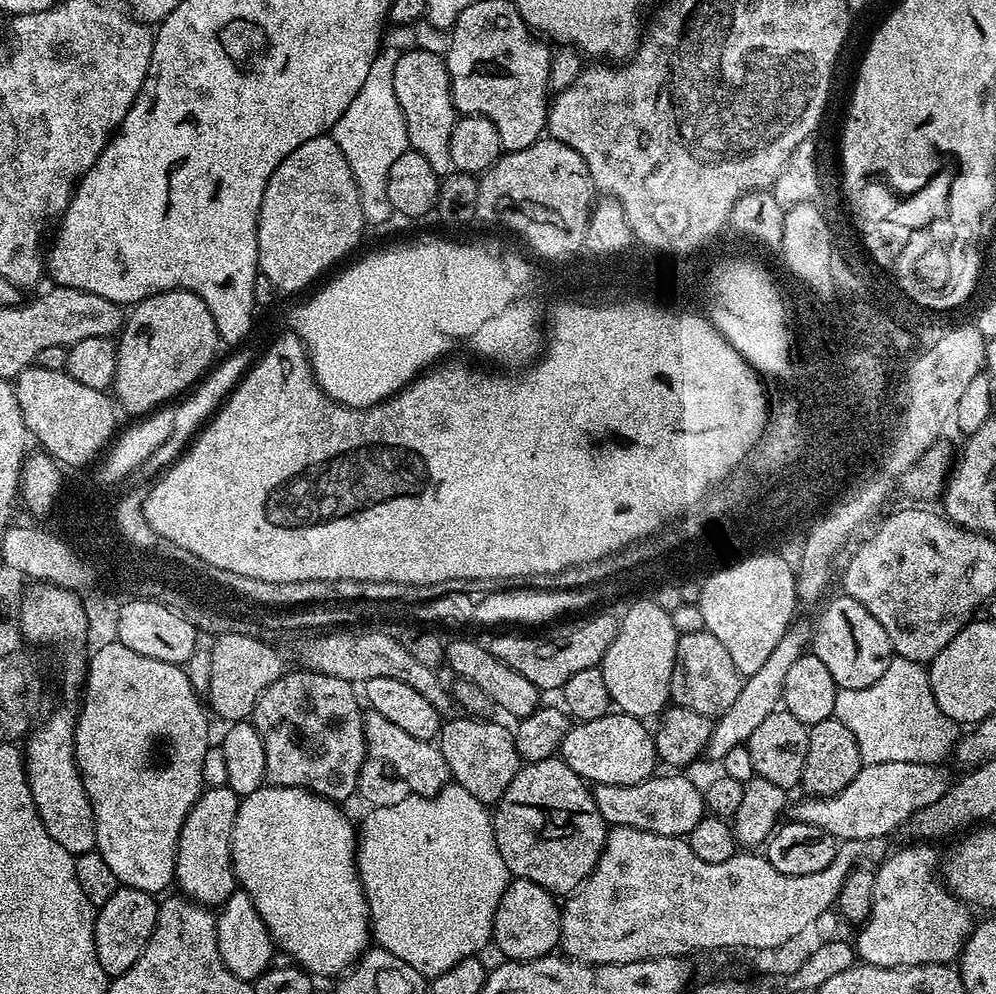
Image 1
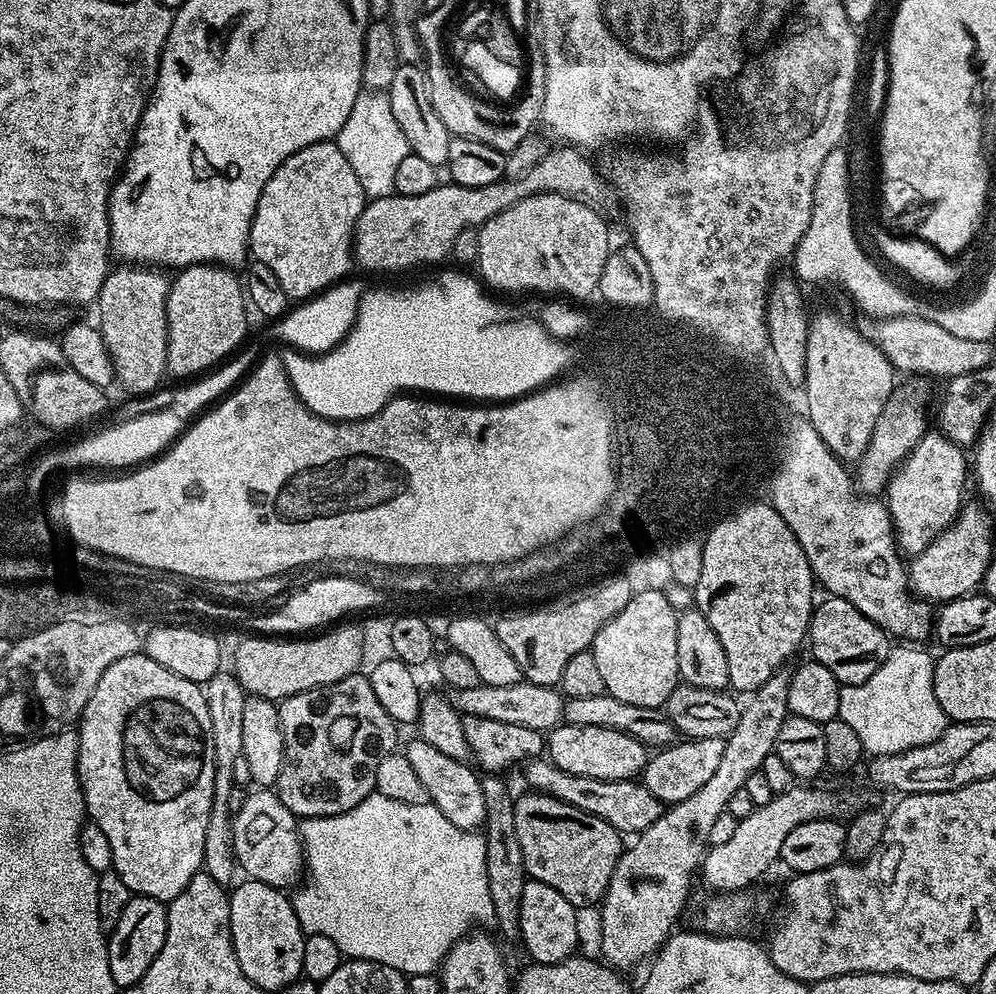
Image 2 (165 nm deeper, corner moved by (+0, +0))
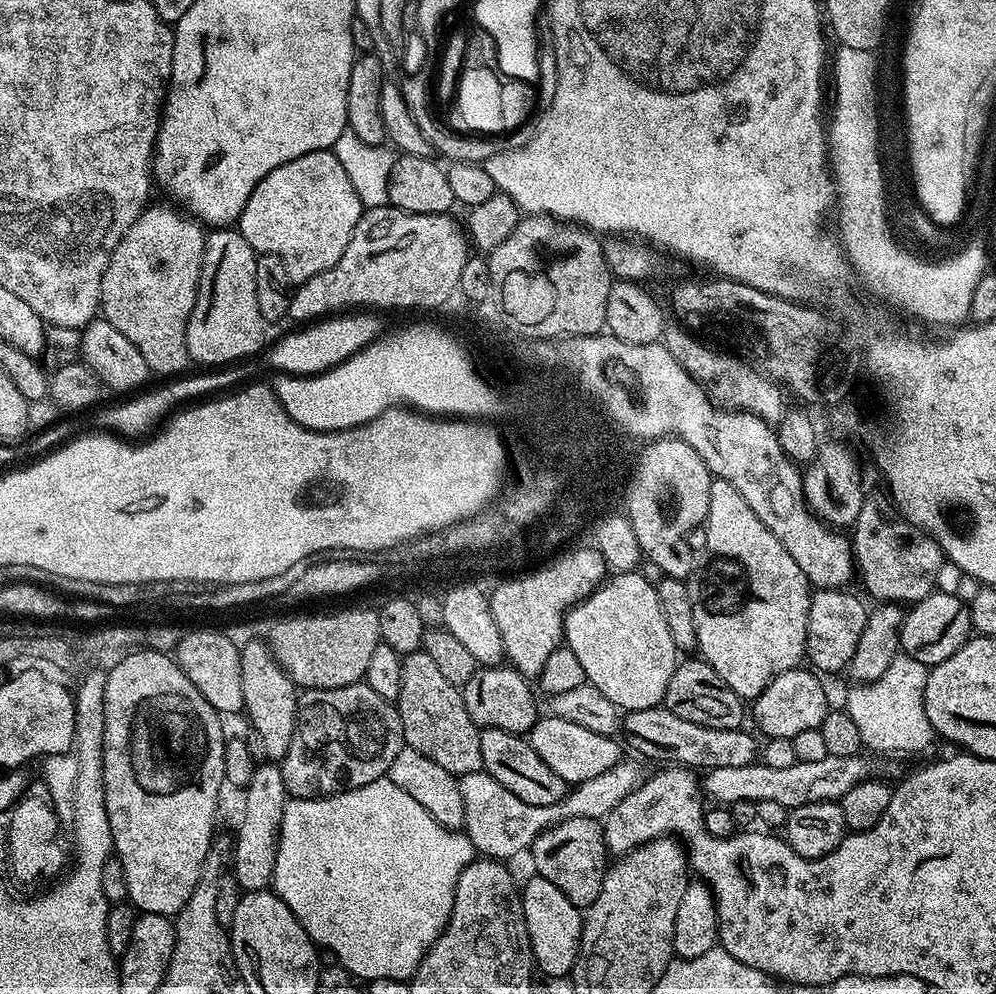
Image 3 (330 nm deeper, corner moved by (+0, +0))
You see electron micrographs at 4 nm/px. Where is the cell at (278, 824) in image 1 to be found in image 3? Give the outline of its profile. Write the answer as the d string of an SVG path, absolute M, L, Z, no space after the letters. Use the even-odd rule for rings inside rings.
M276 762L257 763L253 770L253 777L246 788L244 795L244 817L240 820L240 833L234 836L234 848L236 844L236 869L234 875L236 883L244 892L259 892L267 889L272 882L272 871L274 870L274 858L276 857L276 843L280 837L280 823L286 803L286 793L282 782L282 770Z

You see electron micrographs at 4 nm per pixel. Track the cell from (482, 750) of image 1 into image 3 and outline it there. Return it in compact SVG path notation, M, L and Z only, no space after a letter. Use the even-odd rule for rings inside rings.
M511 666L477 667L474 678L470 678L470 682L466 682L462 689L466 714L470 714L472 721L480 728L497 728L507 732L527 734L531 732L538 719L538 711L536 712L537 693L534 691L534 688L534 693L532 693L532 688L528 684L531 684L529 677L523 676L517 668Z

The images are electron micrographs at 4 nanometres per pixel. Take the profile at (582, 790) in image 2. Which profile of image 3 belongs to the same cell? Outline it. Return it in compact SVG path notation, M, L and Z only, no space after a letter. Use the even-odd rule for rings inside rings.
M480 728L480 745L482 746L483 771L506 786L514 798L522 798L522 802L530 802L530 806L550 806L554 802L562 802L562 798L570 790L570 785L554 774L542 758L533 750L523 735L497 728Z

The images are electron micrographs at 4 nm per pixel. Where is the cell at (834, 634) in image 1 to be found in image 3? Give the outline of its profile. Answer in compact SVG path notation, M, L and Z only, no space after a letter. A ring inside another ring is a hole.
M821 588L812 592L806 626L806 656L809 661L812 659L811 667L817 673L843 673L847 669L850 658L854 658L854 650L858 650L858 638L862 638L868 614L869 609L848 590Z

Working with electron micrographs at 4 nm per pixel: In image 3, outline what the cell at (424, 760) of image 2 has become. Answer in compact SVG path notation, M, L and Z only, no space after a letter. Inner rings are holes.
M621 758L610 770L606 770L606 774L598 774L598 778L590 778L575 785L564 795L562 802L554 802L550 806L530 806L530 802L514 798L514 794L510 794L506 786L494 782L494 778L490 778L490 774L483 770L461 776L459 782L462 806L466 806L463 831L481 857L501 862L511 861L511 856L516 856L519 852L527 853L547 828L552 828L564 820L590 818L603 821L604 817L610 814L610 810L614 810L614 806L618 806L645 780L646 771L644 772L643 766L639 764L641 761L636 760Z

